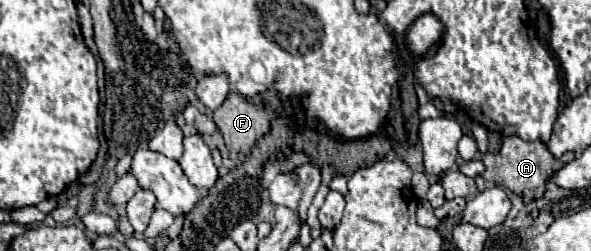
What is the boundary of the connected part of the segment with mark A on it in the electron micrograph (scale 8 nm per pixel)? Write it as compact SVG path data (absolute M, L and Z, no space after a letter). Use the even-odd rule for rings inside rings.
M507 136L497 154L489 154L489 152L483 154L481 160L487 168L483 172L483 178L487 184L497 184L497 186L509 188L511 192L521 196L521 200L527 204L527 202L541 198L545 194L545 186L549 184L549 178L574 158L574 153L567 152L561 160L555 160L543 142L539 142L539 140L537 142L525 142L517 136Z

